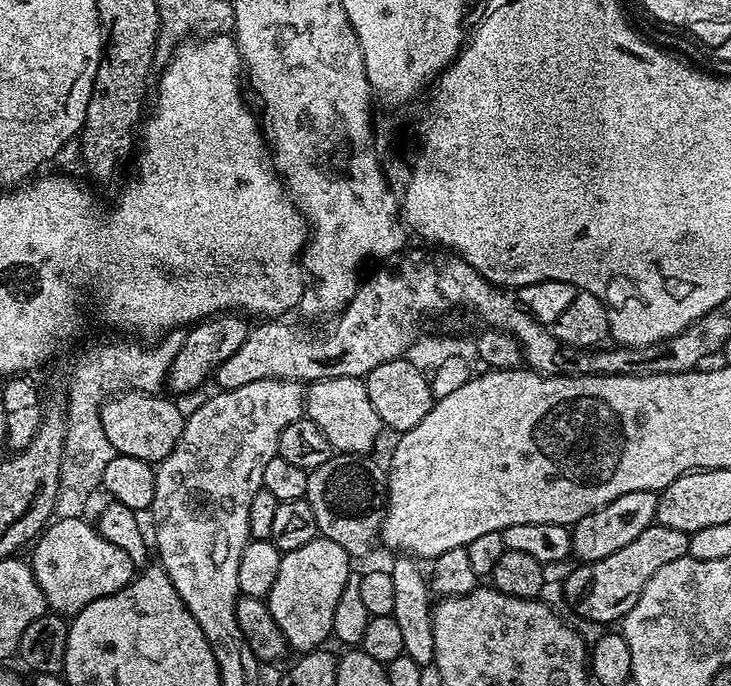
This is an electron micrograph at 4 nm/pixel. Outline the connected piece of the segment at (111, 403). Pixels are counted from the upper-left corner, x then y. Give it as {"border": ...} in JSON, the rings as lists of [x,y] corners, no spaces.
{"border":[[[129,390],[109,395],[101,404],[102,430],[106,430],[106,438],[110,438],[113,453],[142,458],[142,462],[156,466],[172,453],[174,446],[178,446],[186,417],[178,410],[175,399],[167,400],[158,395],[162,394],[153,394],[148,390]]]}

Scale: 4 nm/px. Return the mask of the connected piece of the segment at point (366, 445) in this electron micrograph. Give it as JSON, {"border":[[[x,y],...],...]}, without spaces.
{"border":[[[359,376],[314,380],[307,385],[304,394],[304,411],[307,419],[313,420],[330,438],[330,446],[340,454],[368,454],[382,433],[378,410],[370,402],[367,383]]]}

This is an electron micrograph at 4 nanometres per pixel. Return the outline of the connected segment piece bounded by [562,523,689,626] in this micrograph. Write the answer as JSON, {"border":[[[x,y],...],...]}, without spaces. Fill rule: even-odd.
{"border":[[[654,523],[642,530],[634,542],[622,546],[622,550],[614,550],[614,554],[606,554],[606,558],[577,563],[577,568],[562,580],[568,605],[575,615],[590,622],[612,626],[615,620],[616,623],[623,621],[625,614],[634,610],[634,602],[638,602],[646,582],[650,582],[666,562],[688,555],[688,538],[687,532]]]}

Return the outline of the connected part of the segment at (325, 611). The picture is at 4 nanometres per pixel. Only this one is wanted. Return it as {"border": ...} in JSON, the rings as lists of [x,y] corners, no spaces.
{"border":[[[317,538],[290,550],[280,557],[278,578],[266,598],[268,613],[274,618],[278,630],[282,630],[289,649],[296,654],[315,652],[324,639],[332,636],[334,609],[346,582],[350,579],[348,572],[350,557],[338,542]]]}

